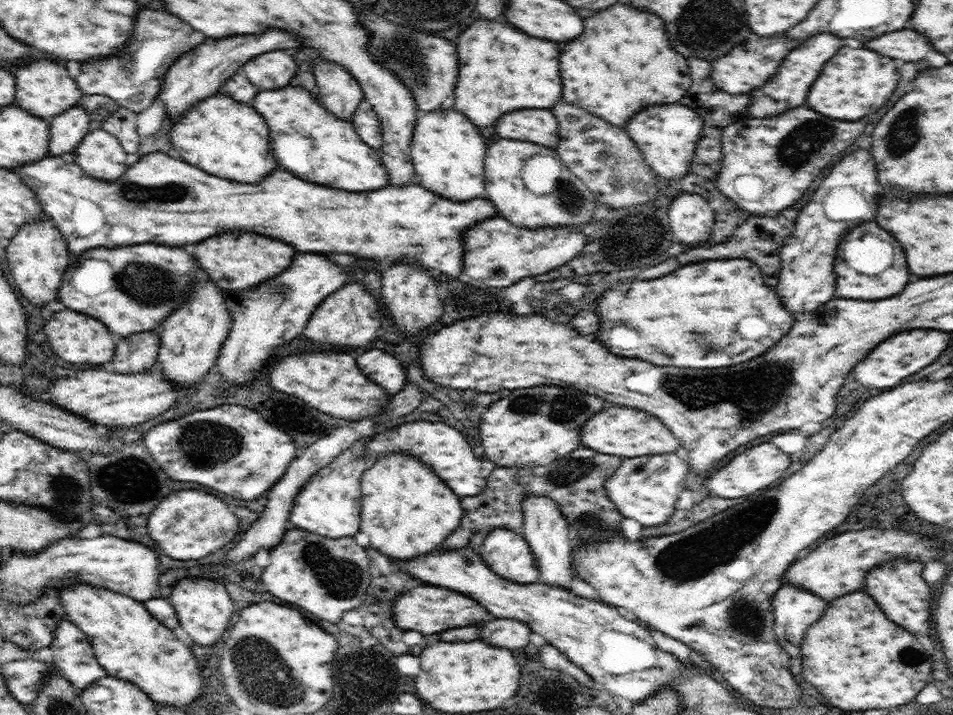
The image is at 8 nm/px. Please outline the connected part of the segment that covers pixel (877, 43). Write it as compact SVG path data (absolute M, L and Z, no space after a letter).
M898 30L892 34L884 34L868 40L866 46L874 52L880 52L894 60L902 58L906 62L918 62L926 56L928 50L932 50L932 43L916 30Z

